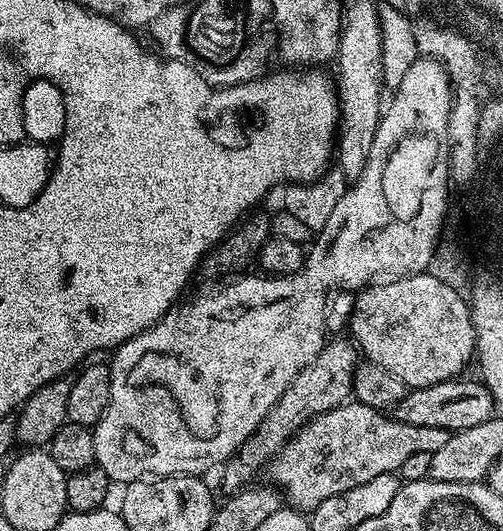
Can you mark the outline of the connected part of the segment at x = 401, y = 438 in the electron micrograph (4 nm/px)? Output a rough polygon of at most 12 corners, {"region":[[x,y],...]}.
{"region":[[346,401],[267,464],[284,502],[327,497],[434,455],[450,432]]}

